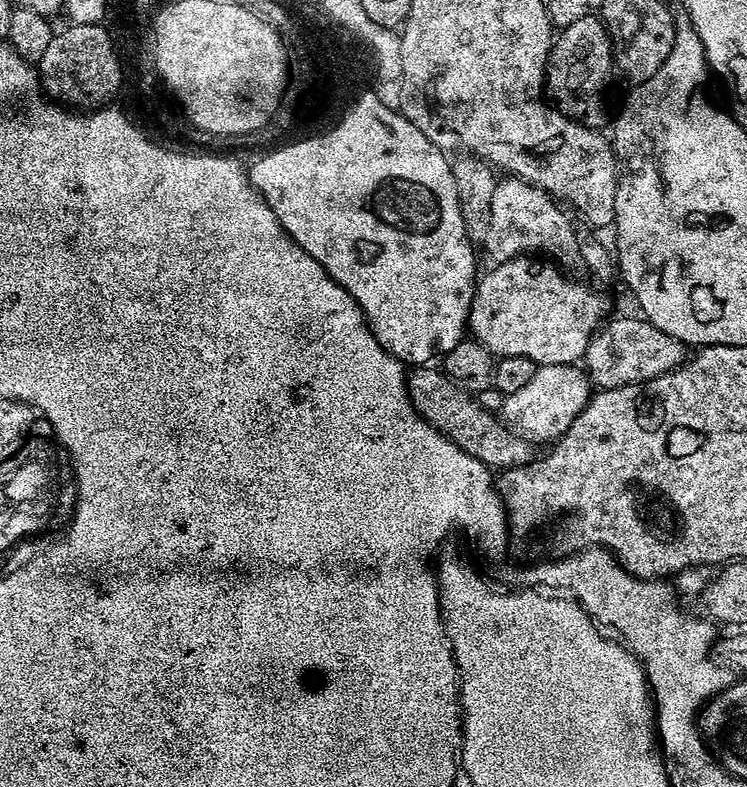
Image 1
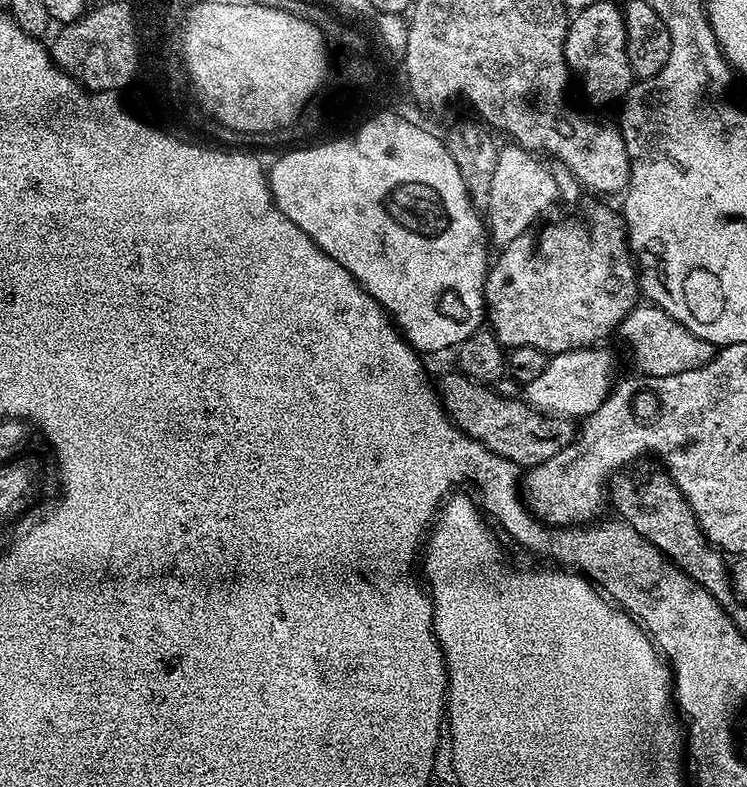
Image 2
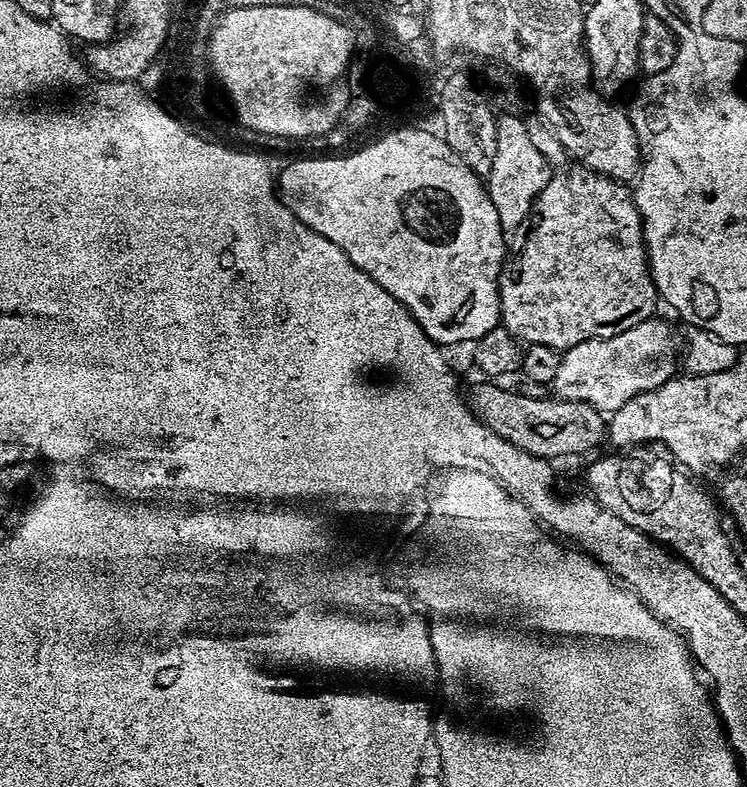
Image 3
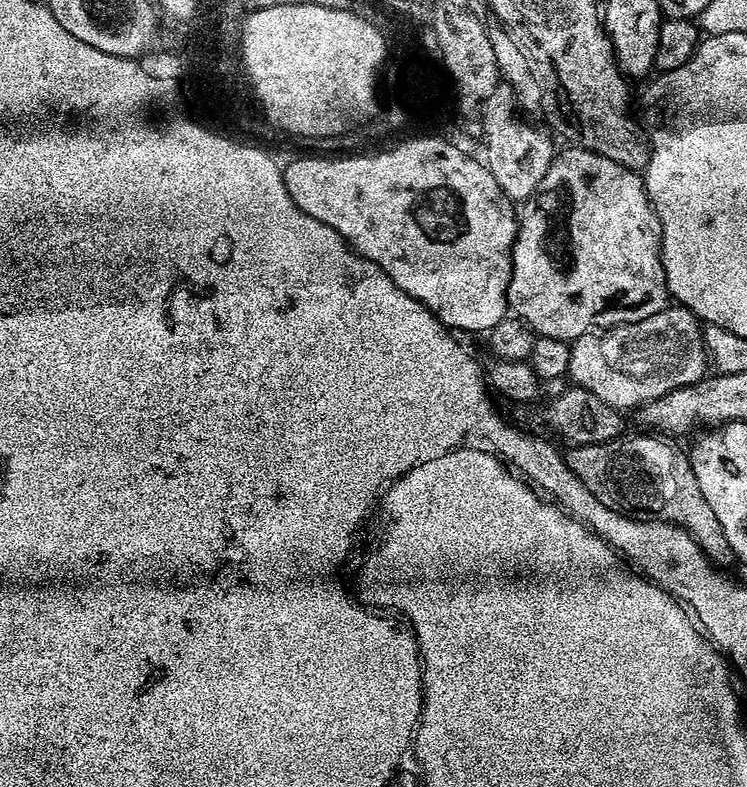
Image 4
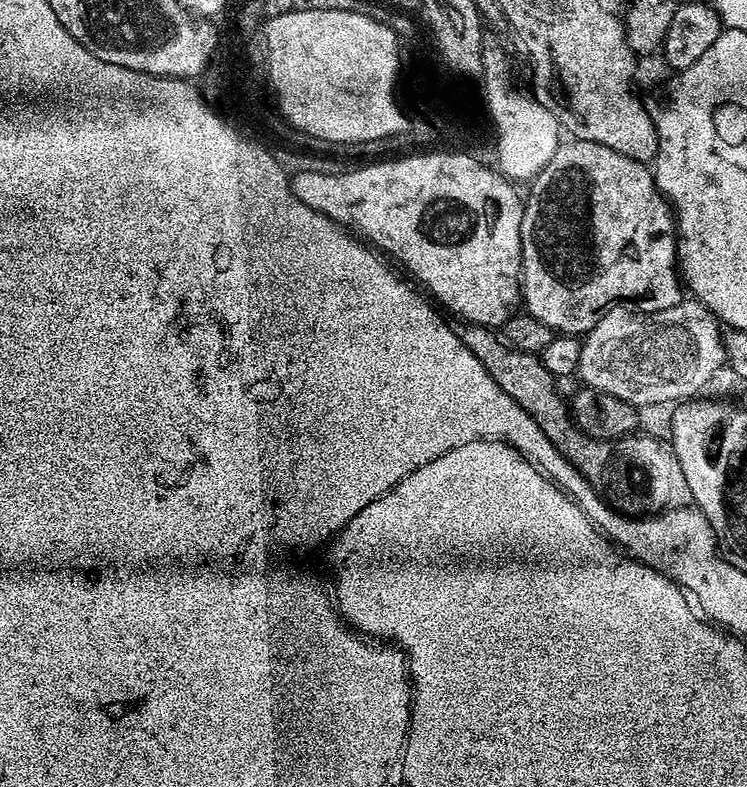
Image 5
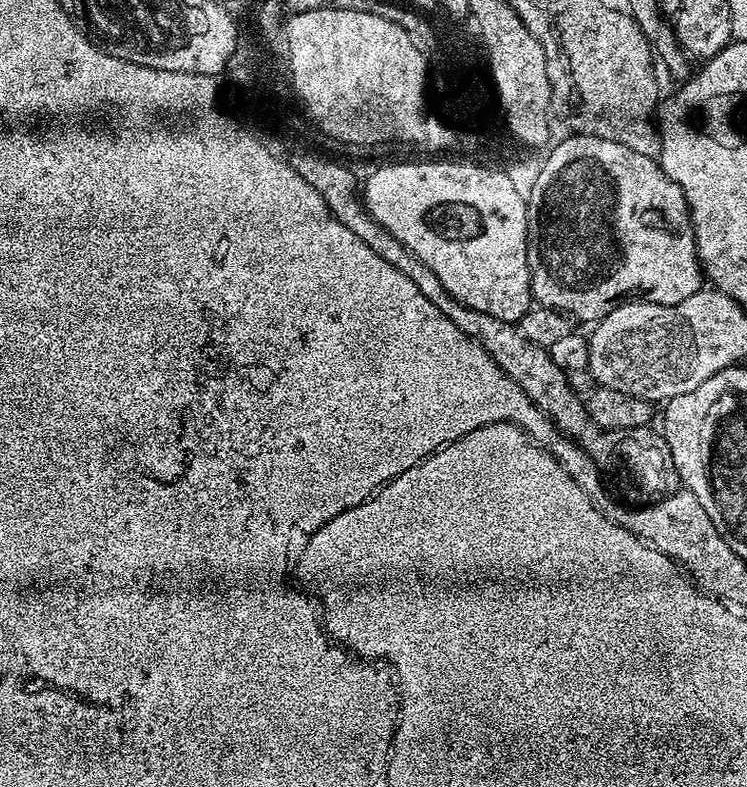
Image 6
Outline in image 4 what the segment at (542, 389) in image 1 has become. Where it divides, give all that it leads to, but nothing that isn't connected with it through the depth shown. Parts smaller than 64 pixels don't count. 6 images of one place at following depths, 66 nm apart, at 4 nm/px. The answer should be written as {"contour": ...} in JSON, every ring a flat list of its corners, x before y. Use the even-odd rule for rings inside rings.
{"contour":[[679,306,666,307,658,314,650,314,650,318,642,318,642,322,593,330,571,341,570,347,568,380,621,410,639,409,682,386,698,383,706,375,701,321,690,309]]}

